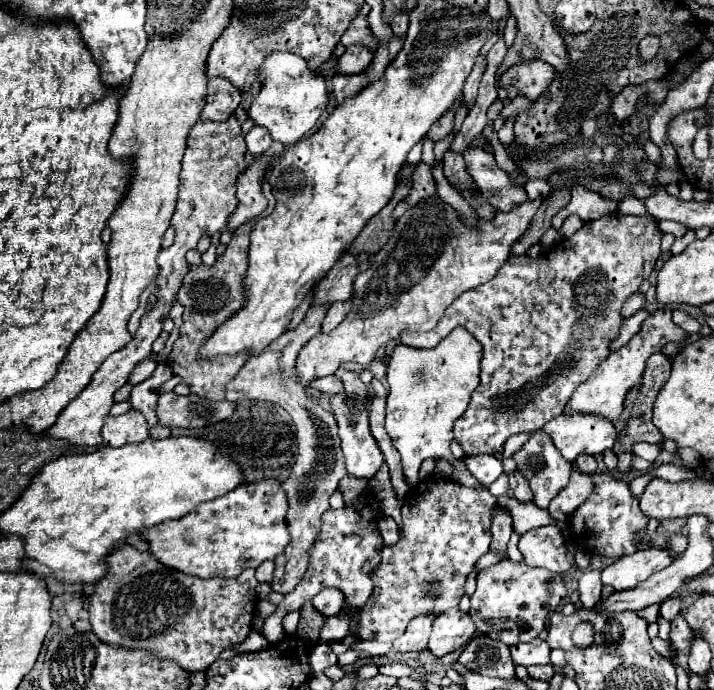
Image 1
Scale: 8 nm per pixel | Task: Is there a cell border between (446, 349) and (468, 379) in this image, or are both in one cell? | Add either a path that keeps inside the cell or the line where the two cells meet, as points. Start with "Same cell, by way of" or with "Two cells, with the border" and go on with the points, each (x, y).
Same cell, by way of (456, 364)

